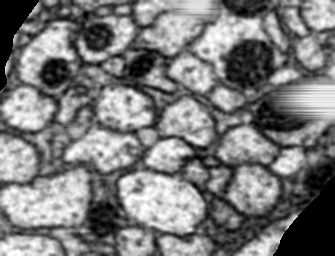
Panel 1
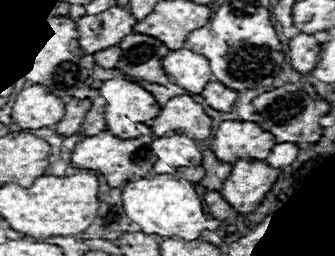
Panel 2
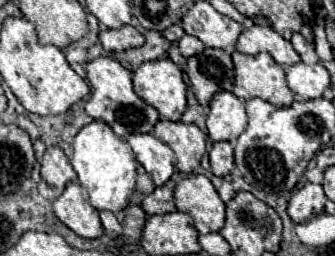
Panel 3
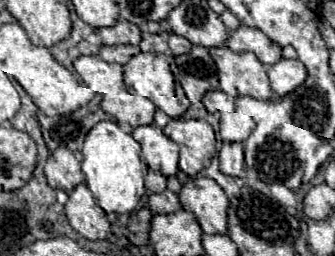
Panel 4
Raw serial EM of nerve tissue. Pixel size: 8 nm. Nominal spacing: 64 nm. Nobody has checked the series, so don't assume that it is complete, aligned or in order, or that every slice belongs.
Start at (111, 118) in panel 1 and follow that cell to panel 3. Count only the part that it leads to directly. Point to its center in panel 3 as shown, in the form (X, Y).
(160, 83)

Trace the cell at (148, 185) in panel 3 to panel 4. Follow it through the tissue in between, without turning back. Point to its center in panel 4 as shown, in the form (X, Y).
(155, 183)

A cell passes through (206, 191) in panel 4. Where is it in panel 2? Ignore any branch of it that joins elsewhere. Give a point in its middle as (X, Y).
(233, 141)

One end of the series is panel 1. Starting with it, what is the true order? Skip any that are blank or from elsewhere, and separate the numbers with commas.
1, 4, 2, 3

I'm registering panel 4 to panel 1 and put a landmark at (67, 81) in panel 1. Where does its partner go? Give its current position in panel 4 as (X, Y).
(140, 17)

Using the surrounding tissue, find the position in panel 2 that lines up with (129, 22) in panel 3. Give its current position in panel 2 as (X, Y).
(65, 102)

